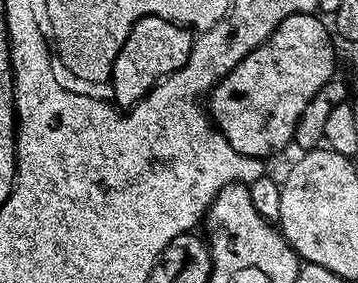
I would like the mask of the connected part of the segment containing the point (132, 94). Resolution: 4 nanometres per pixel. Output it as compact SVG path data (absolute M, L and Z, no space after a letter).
M144 16L136 20L136 24L132 24L132 32L128 32L128 40L124 40L112 64L108 86L114 89L113 105L118 108L135 106L159 82L184 68L194 47L195 37L195 31L160 16Z

